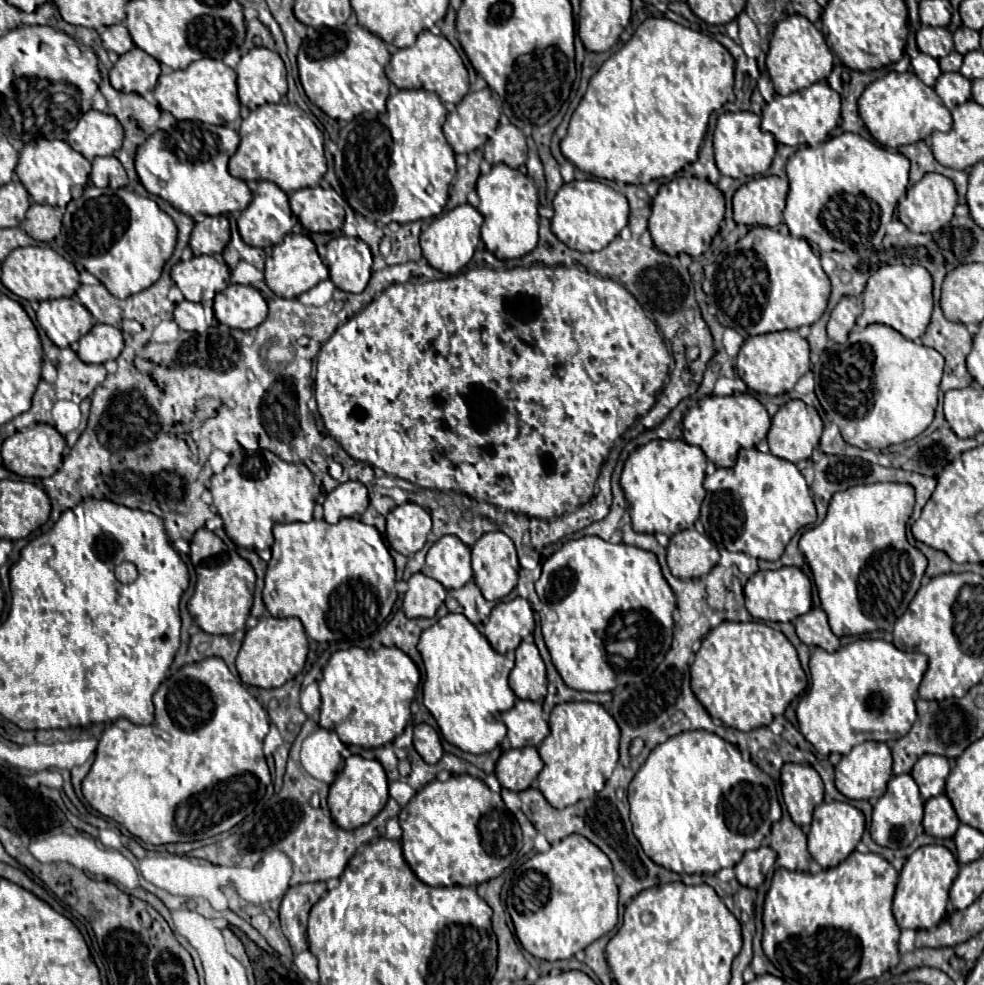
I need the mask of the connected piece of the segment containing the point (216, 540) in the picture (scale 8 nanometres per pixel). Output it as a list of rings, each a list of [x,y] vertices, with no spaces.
[[[198,529],[190,541],[190,559],[192,565],[196,569],[196,587],[194,587],[194,595],[188,601],[188,611],[194,619],[194,623],[212,635],[234,635],[238,629],[246,627],[246,619],[250,615],[252,609],[252,593],[254,593],[254,569],[252,565],[248,565],[248,561],[244,561],[234,549],[230,549],[216,533],[208,531],[208,529]]]

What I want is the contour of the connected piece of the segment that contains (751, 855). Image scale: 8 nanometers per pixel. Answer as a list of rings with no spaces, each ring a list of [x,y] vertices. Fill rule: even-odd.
[[[763,846],[757,850],[751,850],[744,855],[744,859],[734,867],[736,877],[742,885],[758,889],[766,878],[770,868],[776,861],[776,853],[769,847]]]

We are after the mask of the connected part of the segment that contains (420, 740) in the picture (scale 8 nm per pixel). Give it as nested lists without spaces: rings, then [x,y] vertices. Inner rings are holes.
[[[420,723],[414,727],[414,747],[418,751],[418,755],[426,761],[426,763],[436,763],[442,757],[442,743],[440,743],[440,735],[434,727]]]

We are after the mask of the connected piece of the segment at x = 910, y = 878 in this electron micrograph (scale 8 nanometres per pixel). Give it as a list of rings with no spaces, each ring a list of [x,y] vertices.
[[[924,845],[916,849],[900,871],[900,881],[894,895],[894,917],[902,929],[930,929],[936,927],[946,915],[948,891],[956,879],[960,865],[956,857],[942,845]]]

